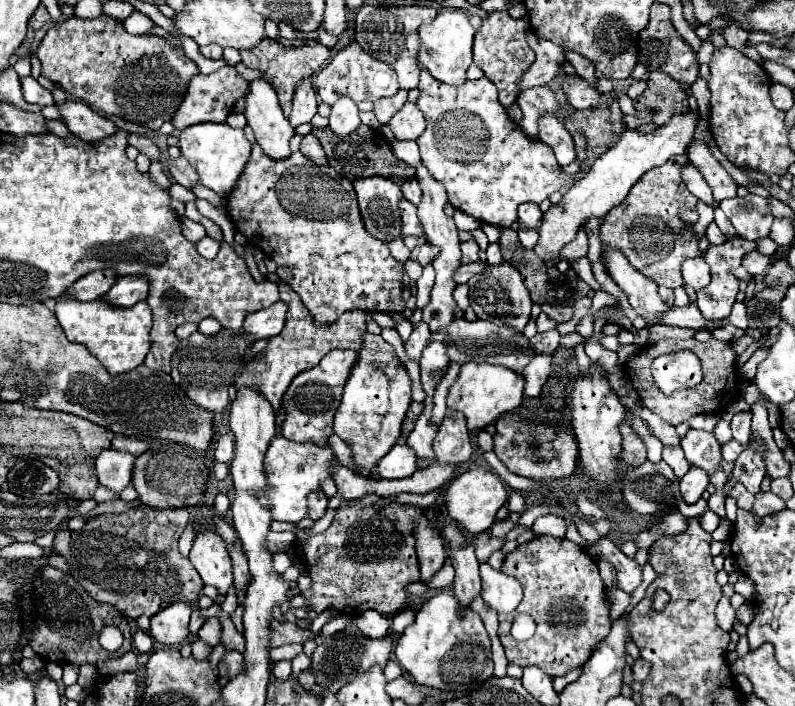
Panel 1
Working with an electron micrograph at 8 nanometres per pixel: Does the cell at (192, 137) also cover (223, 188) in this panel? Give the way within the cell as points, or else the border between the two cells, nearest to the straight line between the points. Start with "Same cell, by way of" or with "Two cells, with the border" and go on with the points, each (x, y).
Same cell, by way of (205, 141), (212, 159)

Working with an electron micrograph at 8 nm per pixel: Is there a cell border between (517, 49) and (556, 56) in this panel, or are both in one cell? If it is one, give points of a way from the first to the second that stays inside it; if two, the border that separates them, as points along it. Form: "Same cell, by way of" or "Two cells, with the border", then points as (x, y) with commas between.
Two cells, with the border (521, 90), (519, 82), (522, 81), (523, 74), (526, 73), (530, 65), (533, 65), (535, 61), (535, 51), (528, 45), (527, 32)

